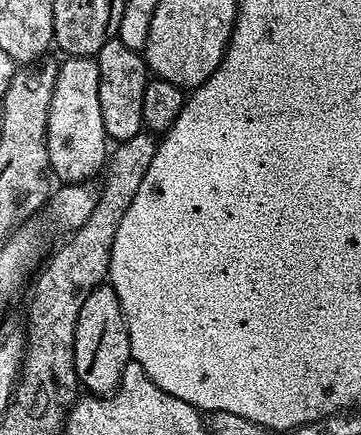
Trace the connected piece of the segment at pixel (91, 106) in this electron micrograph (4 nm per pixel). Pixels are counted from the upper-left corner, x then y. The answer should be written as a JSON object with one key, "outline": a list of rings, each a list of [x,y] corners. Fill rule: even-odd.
{"outline":[[[67,56],[59,62],[53,100],[49,100],[47,151],[50,173],[63,184],[86,183],[95,173],[98,175],[104,169],[109,157],[109,139],[105,124],[101,124],[99,64],[94,57]]]}

